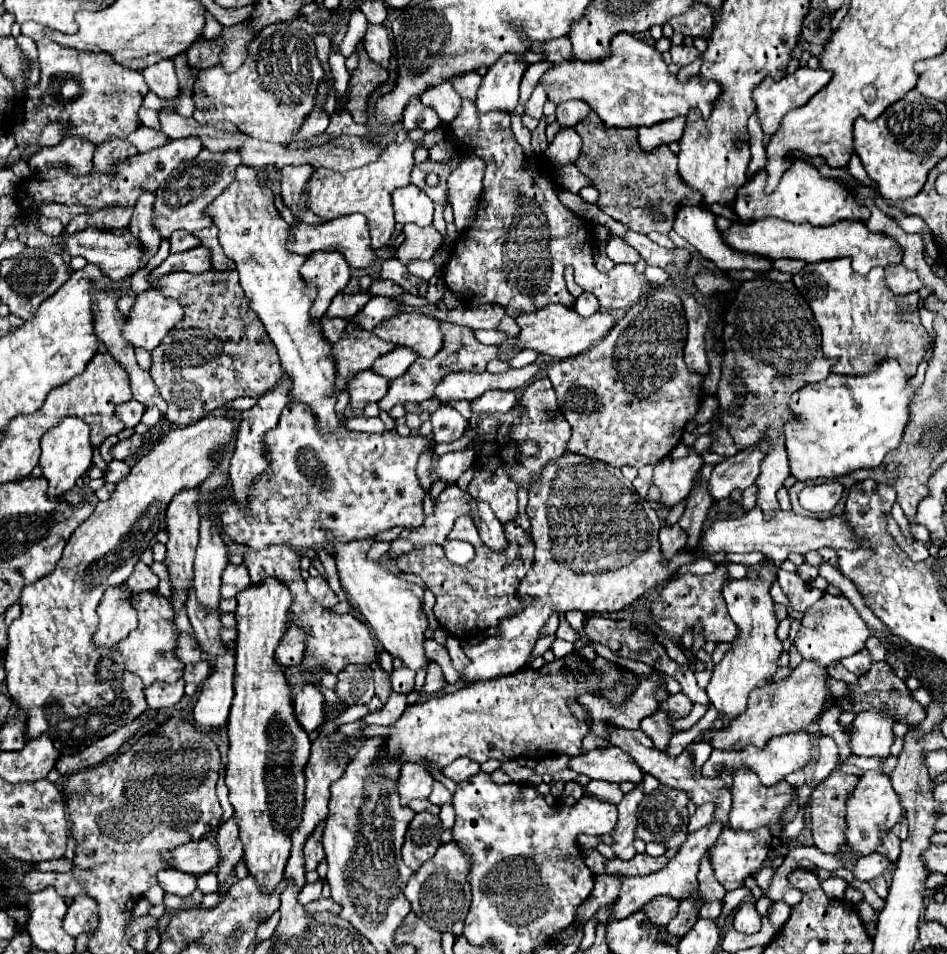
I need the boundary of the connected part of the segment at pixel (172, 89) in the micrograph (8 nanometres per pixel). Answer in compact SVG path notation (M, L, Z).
M165 59L153 67L147 67L143 71L143 77L149 91L159 95L161 99L173 101L177 97L179 85L177 85L177 75L175 75L175 67L171 59Z

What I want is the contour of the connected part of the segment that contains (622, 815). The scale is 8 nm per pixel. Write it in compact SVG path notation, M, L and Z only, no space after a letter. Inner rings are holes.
M635 787L617 805L617 809L619 809L619 821L615 825L613 845L611 845L611 849L613 849L613 853L615 853L617 859L627 861L627 859L633 859L633 855L635 855L635 849L633 849L635 827L637 827L635 811L637 811L637 803L641 803L641 799L643 799L643 789Z

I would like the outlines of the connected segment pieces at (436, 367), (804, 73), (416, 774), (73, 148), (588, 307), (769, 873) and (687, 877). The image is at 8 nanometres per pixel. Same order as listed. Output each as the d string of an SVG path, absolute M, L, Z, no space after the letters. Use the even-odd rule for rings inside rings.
M441 327L441 333L443 333L443 347L441 347L441 351L435 357L431 357L431 359L415 359L403 377L391 381L387 395L379 401L379 409L381 411L389 413L399 403L421 403L425 399L431 399L433 397L433 387L447 373L453 373L453 371L481 373L481 371L485 371L485 365L491 359L495 359L497 353L499 353L497 345L483 345L483 343L479 343L469 327Z
M801 67L797 69L793 75L787 75L785 79L773 81L773 79L765 79L755 91L753 91L753 99L757 105L757 115L759 115L759 123L765 135L773 135L779 129L781 119L791 111L797 109L801 105L805 105L817 91L821 91L831 79L831 73L817 67L817 69L809 69L809 67Z
M405 763L397 779L401 805L407 805L411 799L427 799L431 793L431 785L433 785L433 777L421 765Z
M65 137L53 149L41 149L29 159L29 169L33 173L43 173L49 165L71 167L73 173L89 173L93 169L95 145L83 137Z
M581 293L575 301L575 311L581 315L581 317L591 317L593 313L599 311L599 301L593 293Z
M763 868L755 875L755 880L757 881L759 887L761 887L763 891L763 896L765 896L765 891L769 887L771 879L773 878L774 874L775 874L775 869Z
M713 819L709 825L701 827L699 831L695 831L695 833L691 833L691 835L687 837L687 841L683 843L681 851L679 851L673 859L669 859L669 863L667 863L665 869L661 869L661 871L657 871L657 873L653 873L653 875L643 875L643 877L623 877L623 879L621 879L621 889L619 889L619 893L617 893L617 899L615 899L611 905L601 907L601 909L593 915L593 919L595 919L597 923L603 923L603 925L609 923L611 919L625 919L625 917L633 915L633 911L639 911L641 905L649 903L649 899L653 899L653 897L657 897L657 895L669 895L669 897L675 897L675 899L695 897L697 891L699 891L699 883L697 883L699 861L701 861L701 857L707 853L709 845L713 845L713 843L717 841L721 829L723 829L723 825Z

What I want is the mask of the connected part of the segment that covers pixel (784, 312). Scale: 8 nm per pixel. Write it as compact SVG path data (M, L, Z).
M769 279L743 281L739 291L735 293L735 299L727 305L723 339L727 341L729 351L723 359L723 373L721 373L719 391L717 391L721 409L733 407L735 395L733 395L733 389L729 387L731 377L737 377L737 375L743 377L749 389L749 395L745 397L743 407L739 407L737 413L733 415L723 415L723 423L729 427L729 433L733 435L733 441L739 451L745 447L753 447L761 443L763 439L769 441L769 453L759 463L759 477L755 481L755 487L757 487L757 507L763 509L765 519L771 519L775 509L779 509L775 495L783 487L785 479L789 477L789 463L787 463L789 459L785 455L785 439L783 439L783 427L791 419L789 399L803 385L825 379L831 373L831 365L821 353L821 329L813 317L813 311L809 309L807 301L803 299L803 295L797 291L793 283L779 283L779 281L769 281Z

